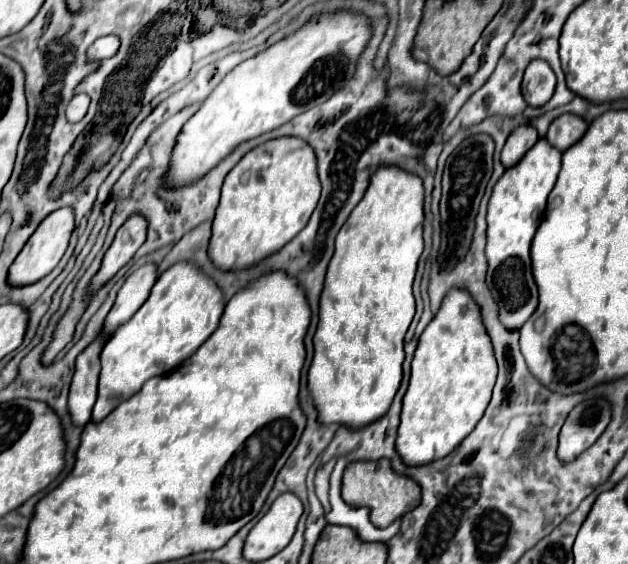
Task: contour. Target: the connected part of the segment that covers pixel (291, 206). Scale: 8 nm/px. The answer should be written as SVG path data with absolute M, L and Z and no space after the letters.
M296 137L274 139L248 151L242 161L226 175L220 205L212 221L212 237L208 243L208 257L220 271L242 271L250 269L272 253L280 251L292 241L298 231L308 223L320 197L320 181L316 173L316 155L312 147Z

